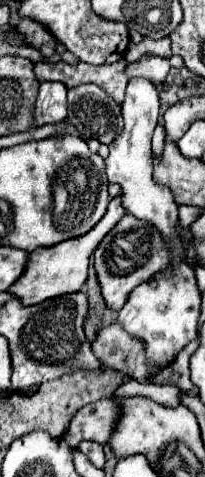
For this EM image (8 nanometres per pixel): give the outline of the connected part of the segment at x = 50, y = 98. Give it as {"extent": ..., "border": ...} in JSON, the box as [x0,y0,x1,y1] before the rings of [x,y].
{"extent":[35,82,67,126],"border":[[[43,82],[35,102],[35,126],[61,122],[67,118],[67,86],[63,82]]]}

